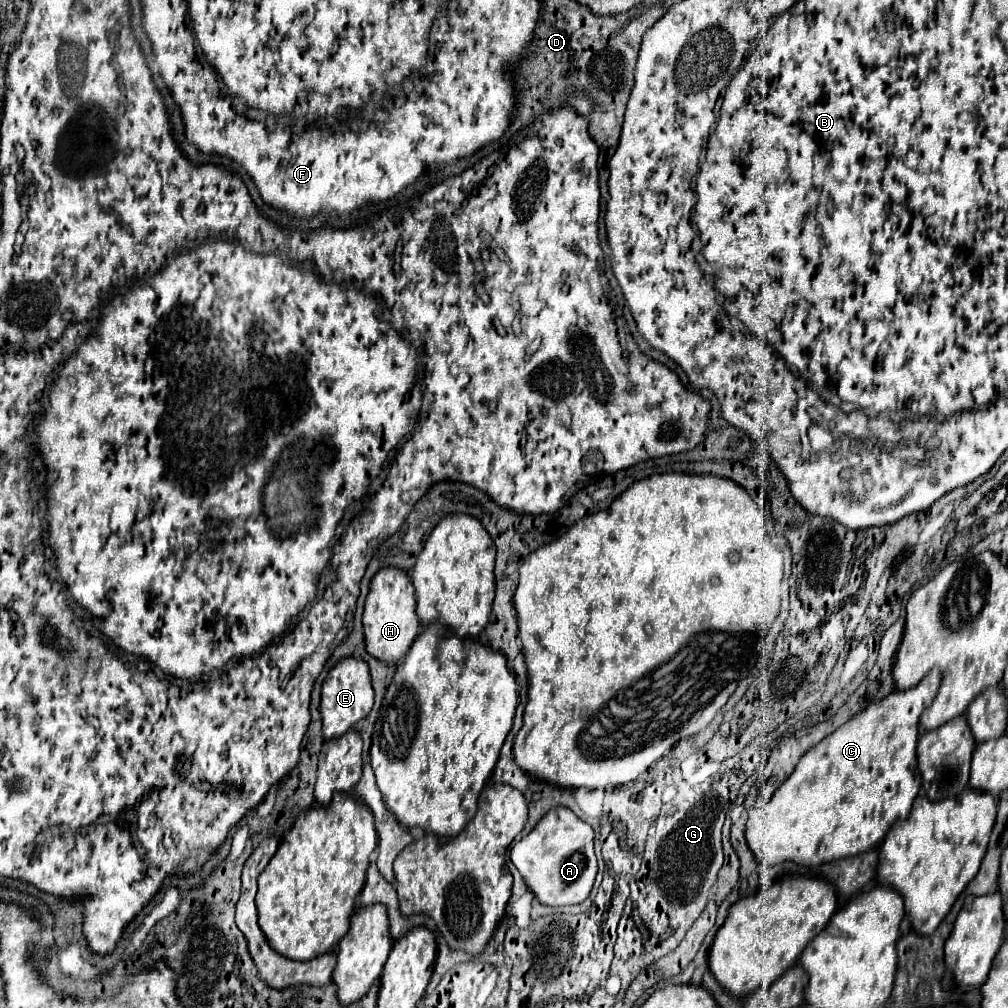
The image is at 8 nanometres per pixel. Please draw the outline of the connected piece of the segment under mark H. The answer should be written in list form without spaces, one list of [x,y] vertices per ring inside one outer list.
[[[386,567],[374,575],[362,617],[364,637],[366,637],[364,645],[372,657],[376,657],[378,661],[386,661],[388,665],[396,665],[406,657],[412,641],[420,633],[420,621],[414,613],[414,605],[416,605],[414,585],[406,571],[396,567]]]

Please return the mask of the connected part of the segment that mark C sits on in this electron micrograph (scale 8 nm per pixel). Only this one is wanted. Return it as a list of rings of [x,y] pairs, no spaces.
[[[932,669],[918,685],[906,689],[906,691],[894,691],[890,693],[888,697],[880,699],[880,701],[872,701],[872,705],[868,705],[864,711],[856,713],[848,723],[844,723],[842,727],[838,727],[832,735],[828,735],[826,739],[822,739],[818,745],[814,745],[802,759],[800,763],[796,765],[796,769],[792,771],[792,775],[776,789],[774,797],[758,807],[754,813],[750,813],[748,821],[746,821],[746,841],[748,841],[748,847],[754,851],[756,855],[756,861],[762,865],[762,867],[770,867],[770,865],[780,865],[784,861],[794,861],[798,865],[810,865],[810,867],[816,867],[816,865],[822,865],[822,863],[830,863],[830,861],[836,861],[836,859],[844,859],[844,857],[852,857],[856,853],[864,853],[868,849],[874,849],[882,843],[886,831],[900,819],[908,817],[910,809],[912,809],[912,801],[918,797],[920,793],[920,771],[916,767],[916,741],[920,737],[920,727],[918,727],[918,719],[922,715],[922,711],[934,701],[936,693],[938,693],[938,687],[940,687],[940,671],[938,669]]]

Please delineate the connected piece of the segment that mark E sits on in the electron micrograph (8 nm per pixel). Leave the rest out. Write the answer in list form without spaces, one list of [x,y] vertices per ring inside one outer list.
[[[346,657],[338,661],[338,665],[328,673],[322,685],[322,703],[320,703],[320,713],[322,713],[322,733],[324,739],[340,737],[344,735],[350,727],[354,727],[356,721],[364,719],[374,705],[374,689],[370,685],[370,673],[368,665],[360,661],[360,657]]]

